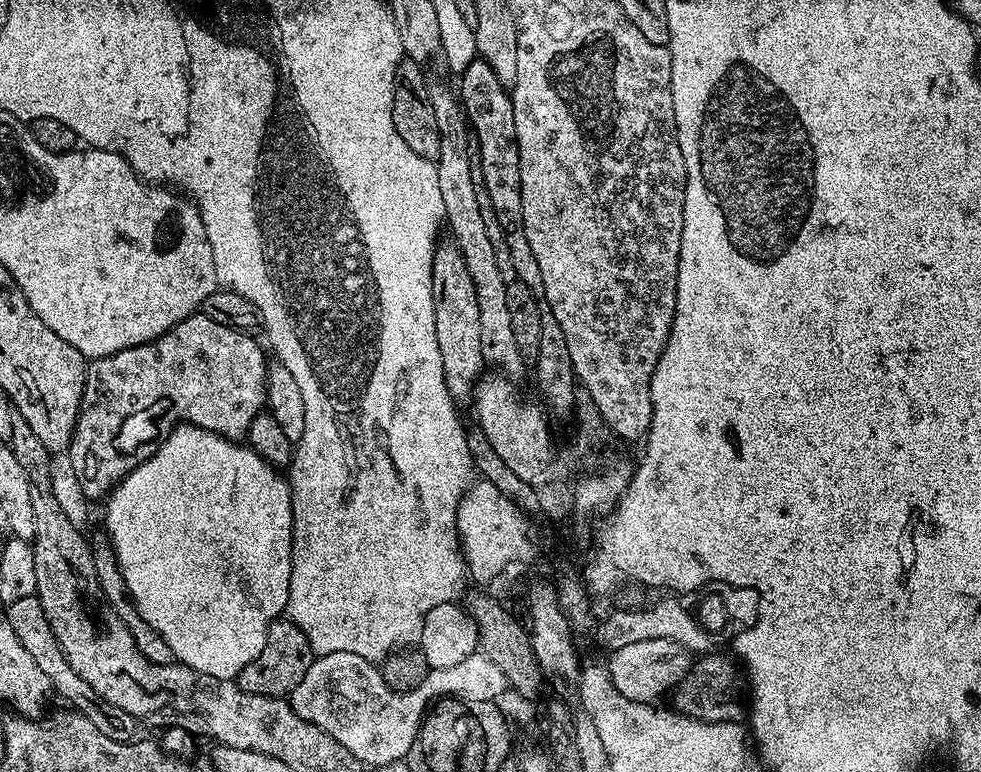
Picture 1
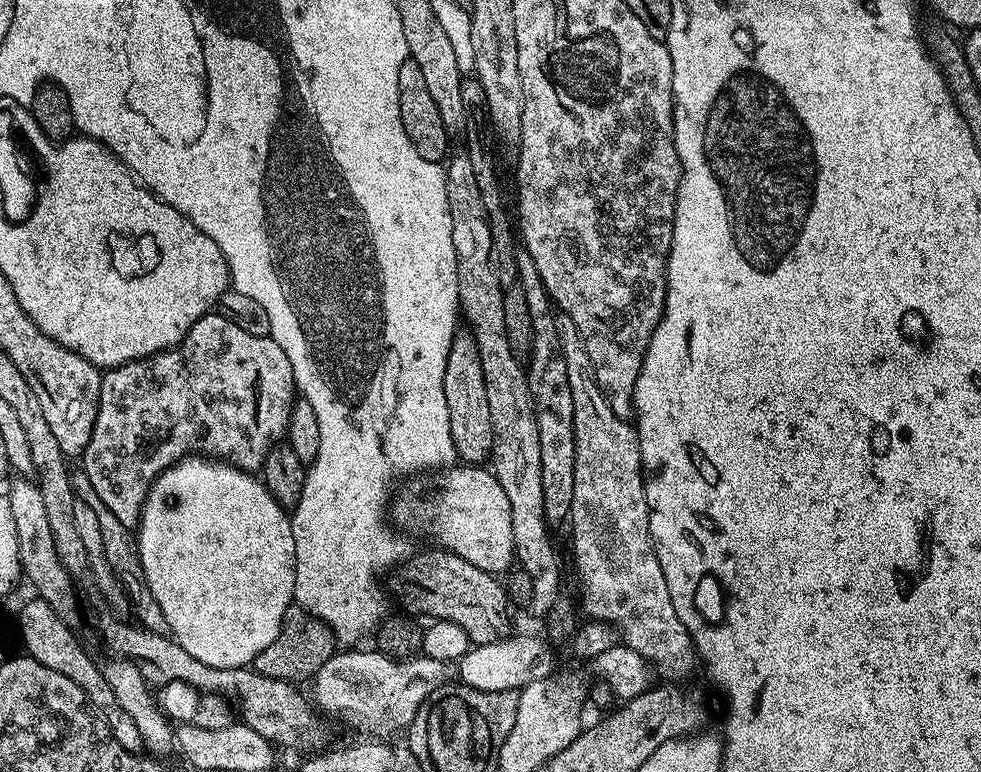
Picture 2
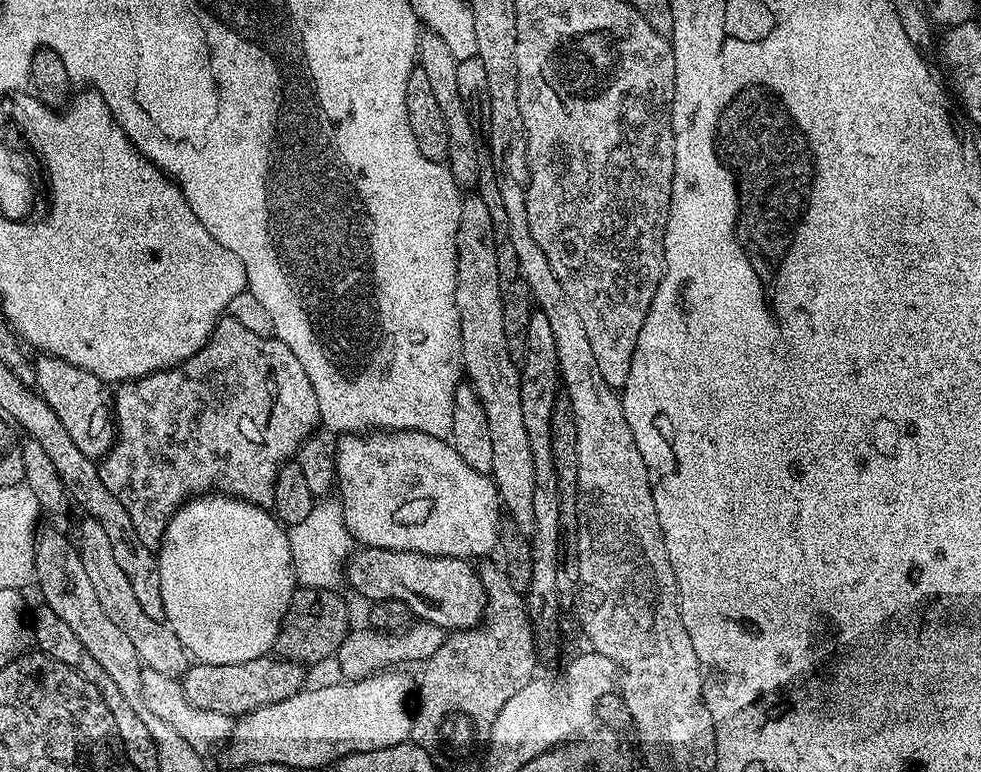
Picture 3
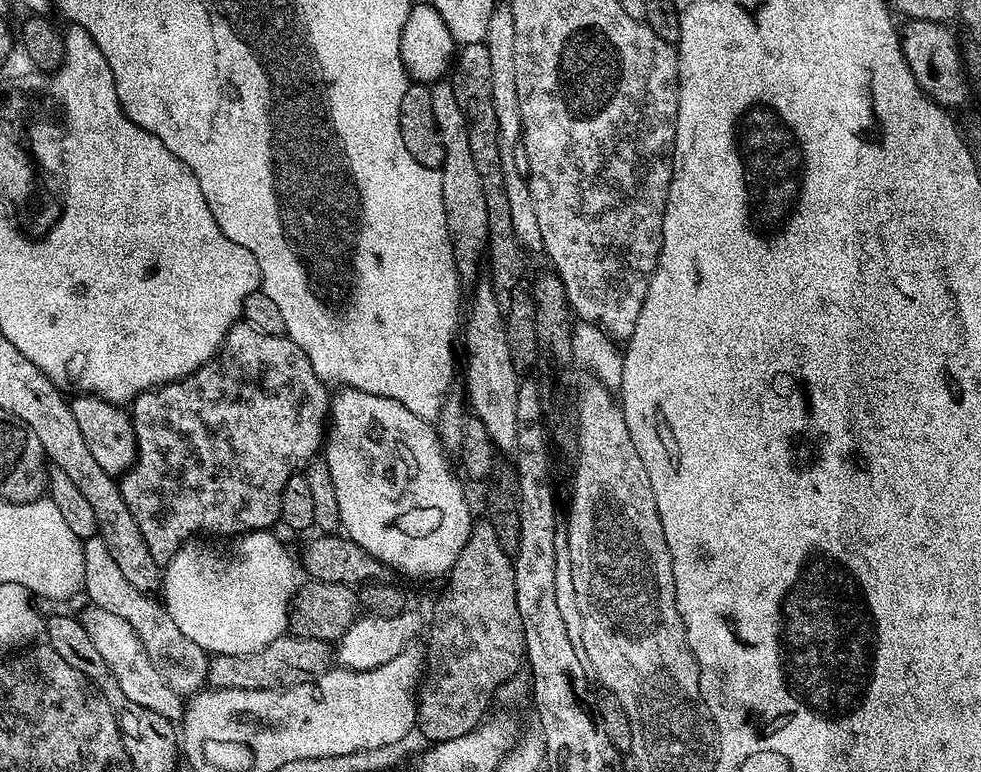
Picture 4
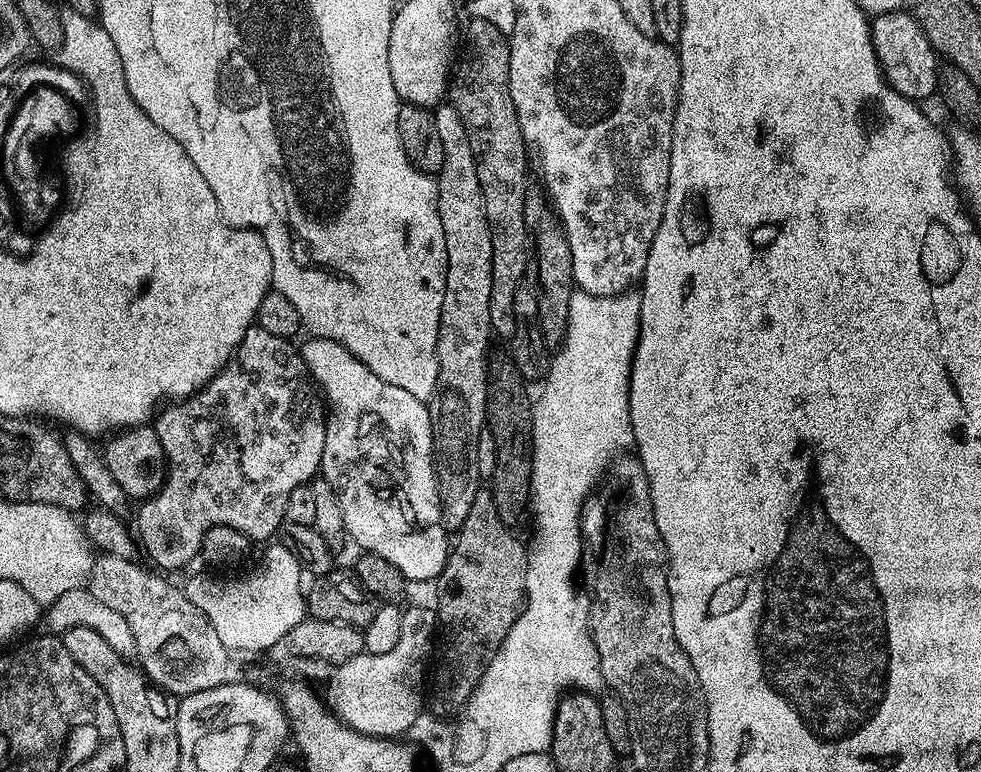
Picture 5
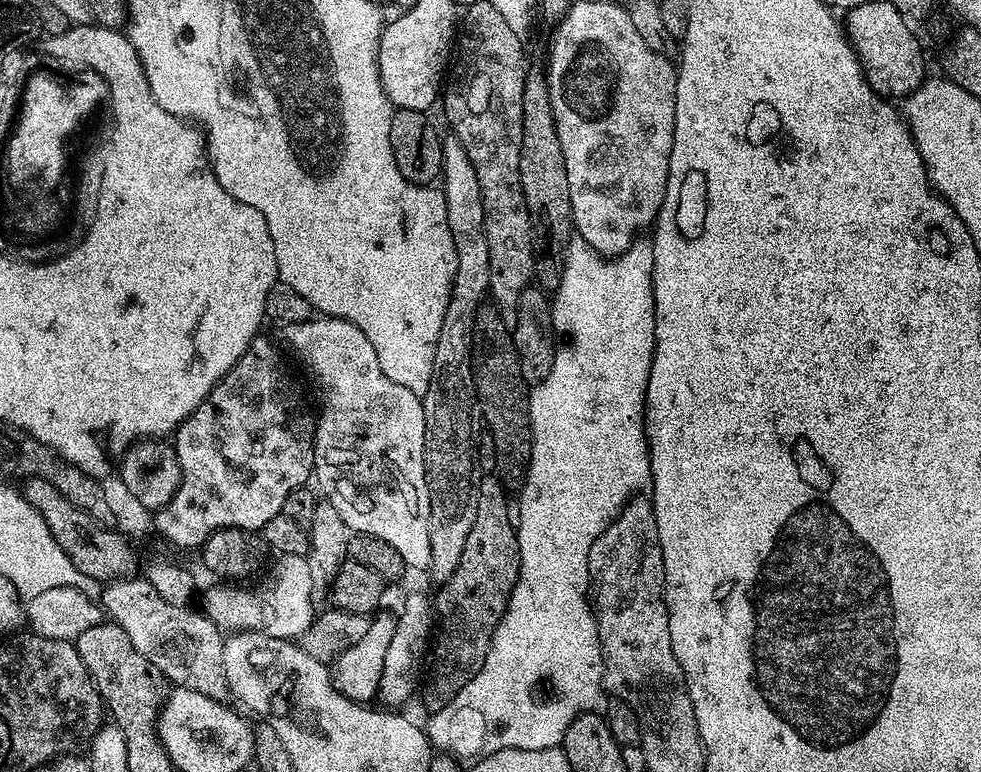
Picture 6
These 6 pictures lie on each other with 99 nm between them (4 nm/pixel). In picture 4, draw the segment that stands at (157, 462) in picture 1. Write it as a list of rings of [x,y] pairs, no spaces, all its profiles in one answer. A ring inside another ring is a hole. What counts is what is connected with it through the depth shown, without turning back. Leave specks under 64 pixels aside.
[[[272,530],[245,532],[237,535],[233,539],[236,541],[228,549],[211,548],[208,544],[189,542],[178,550],[178,554],[174,554],[174,558],[163,569],[162,603],[164,608],[170,614],[170,618],[174,618],[174,623],[178,626],[178,630],[182,630],[182,634],[186,634],[186,638],[190,638],[190,642],[198,642],[198,646],[202,646],[204,652],[218,655],[254,654],[256,651],[262,651],[264,647],[270,646],[275,639],[289,631],[288,610],[292,607],[292,598],[298,587],[298,579],[296,580],[296,570],[298,574],[298,568],[296,564],[295,566],[292,565],[291,554],[284,549],[283,542],[274,533],[275,531]]]

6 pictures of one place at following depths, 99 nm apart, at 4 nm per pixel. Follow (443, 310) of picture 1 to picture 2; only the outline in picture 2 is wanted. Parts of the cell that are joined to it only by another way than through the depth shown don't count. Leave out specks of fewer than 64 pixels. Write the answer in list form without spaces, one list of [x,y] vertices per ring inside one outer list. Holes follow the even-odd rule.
[[[467,330],[457,331],[450,342],[450,355],[446,358],[446,410],[450,414],[450,438],[454,438],[454,450],[465,465],[480,466],[492,455],[494,426],[490,418],[490,402],[486,398],[486,378],[482,378],[482,358],[478,358],[478,342]]]

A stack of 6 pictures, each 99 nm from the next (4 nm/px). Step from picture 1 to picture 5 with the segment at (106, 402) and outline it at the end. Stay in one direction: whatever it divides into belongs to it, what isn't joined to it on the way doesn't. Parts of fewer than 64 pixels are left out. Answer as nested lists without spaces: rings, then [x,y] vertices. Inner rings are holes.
[[[258,326],[250,327],[242,338],[242,342],[234,350],[234,354],[224,363],[223,368],[208,381],[204,387],[198,389],[193,396],[186,396],[182,400],[169,403],[159,409],[154,420],[154,427],[158,436],[158,442],[162,444],[164,451],[164,481],[162,486],[139,505],[136,512],[135,535],[138,537],[139,547],[160,568],[184,568],[192,559],[200,556],[200,547],[203,544],[203,536],[211,527],[228,526],[240,531],[252,542],[264,540],[268,542],[279,533],[284,524],[284,511],[286,510],[286,498],[290,493],[298,490],[298,486],[309,483],[319,473],[322,462],[322,450],[326,442],[326,404],[318,391],[317,385],[308,374],[308,368],[304,365],[304,359],[300,356],[300,349],[286,336],[269,334]]]

